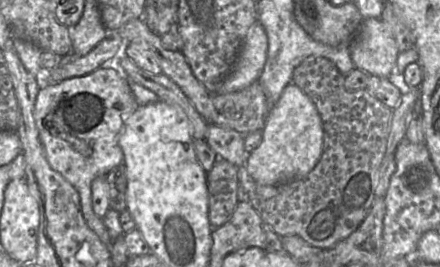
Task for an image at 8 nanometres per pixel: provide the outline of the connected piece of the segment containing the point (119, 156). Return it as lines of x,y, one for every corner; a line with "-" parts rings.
100,67
85,76
70,78
55,85
41,86
35,101
35,108
34,108
35,124
39,133
41,143
45,150
47,160
50,163
51,167
55,171
60,173
76,189
80,197
82,215
88,227
98,235
100,240
108,247
109,251
110,247
112,246
113,240
111,239
102,218
97,216
92,208
91,185
92,181
96,177
100,175
107,175
112,169
114,169
120,164
123,164
124,153
119,145
119,136
123,129
124,122
136,111
138,107
139,104
137,103
135,96
130,88
128,78
118,68
113,67
109,68

